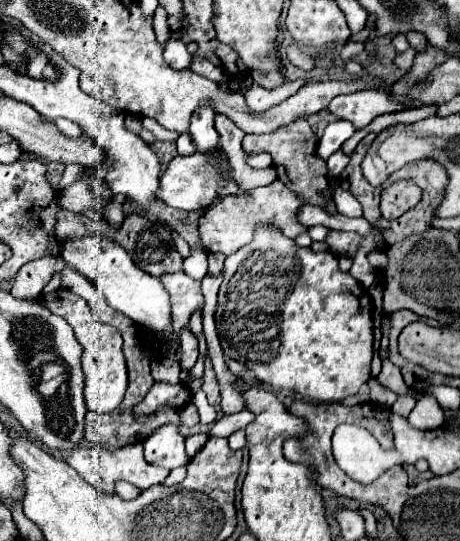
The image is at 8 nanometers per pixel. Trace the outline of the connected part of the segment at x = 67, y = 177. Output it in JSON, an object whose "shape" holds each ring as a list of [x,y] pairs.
{"shape":[[[67,164],[65,172],[57,185],[54,185],[54,189],[64,189],[64,187],[68,187],[72,185],[77,179],[78,174],[85,169],[86,167],[82,164]]]}

